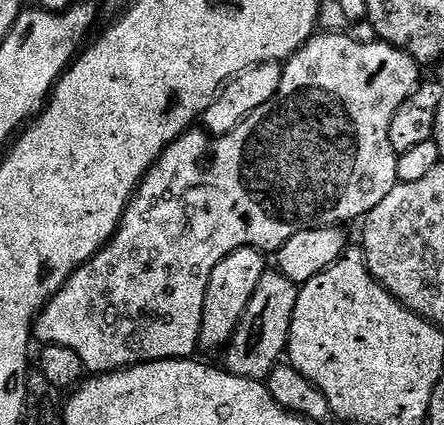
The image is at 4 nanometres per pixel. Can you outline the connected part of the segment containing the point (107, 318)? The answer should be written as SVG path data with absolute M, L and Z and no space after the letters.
M324 33L314 34L313 38L306 41L306 43L294 53L289 60L281 68L281 80L279 81L279 93L275 93L275 97L271 97L271 101L267 101L267 105L259 105L259 109L255 109L255 113L251 113L244 121L231 133L226 135L219 135L211 137L209 132L204 129L190 129L185 134L180 135L177 140L165 148L165 151L153 162L151 168L144 177L141 178L141 183L137 186L136 191L133 192L131 201L127 205L127 209L123 213L121 223L117 226L117 231L109 238L109 242L105 244L101 250L95 252L90 259L81 266L75 274L67 280L59 289L59 293L55 293L49 298L48 303L42 311L38 311L37 318L33 320L33 334L34 340L38 339L38 344L44 345L47 343L54 343L55 345L67 345L76 355L79 356L79 361L83 361L86 372L96 373L97 375L105 375L109 371L123 371L126 367L134 367L137 363L150 363L151 361L159 361L160 359L191 359L194 358L199 351L199 344L201 341L201 321L203 315L203 301L207 297L207 285L211 281L211 273L215 273L215 265L219 265L219 261L223 261L223 257L227 257L231 253L235 253L244 247L254 247L255 250L262 253L276 252L278 247L282 247L288 239L295 237L295 233L299 233L303 229L315 229L316 227L335 227L338 225L346 225L352 219L360 220L362 217L369 214L371 209L375 209L375 205L379 205L379 201L383 201L383 197L387 197L387 193L391 193L391 189L398 182L397 181L397 157L398 153L395 149L391 149L391 141L389 140L389 129L391 127L391 117L395 117L395 109L399 109L399 105L403 105L403 101L407 101L407 97L414 89L419 86L419 78L417 79L417 71L419 71L419 64L416 63L407 53L403 53L399 49L395 49L390 43L382 43L380 41L372 41L373 43L360 43L357 39L352 39L352 34L343 35L328 35Z

